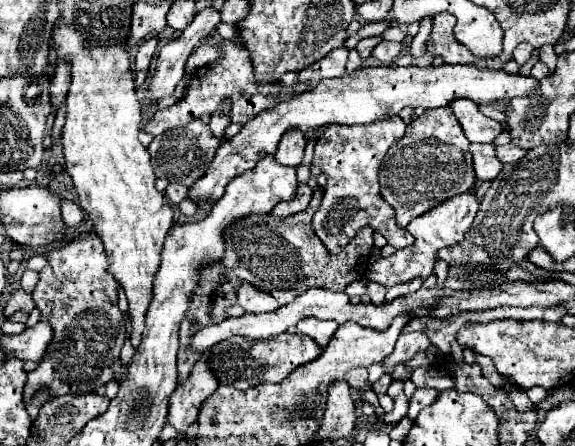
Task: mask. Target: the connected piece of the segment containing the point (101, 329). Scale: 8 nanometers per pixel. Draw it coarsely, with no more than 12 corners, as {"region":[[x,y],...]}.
{"region":[[96,232],[44,254],[54,340],[24,400],[92,392],[126,338]]}

